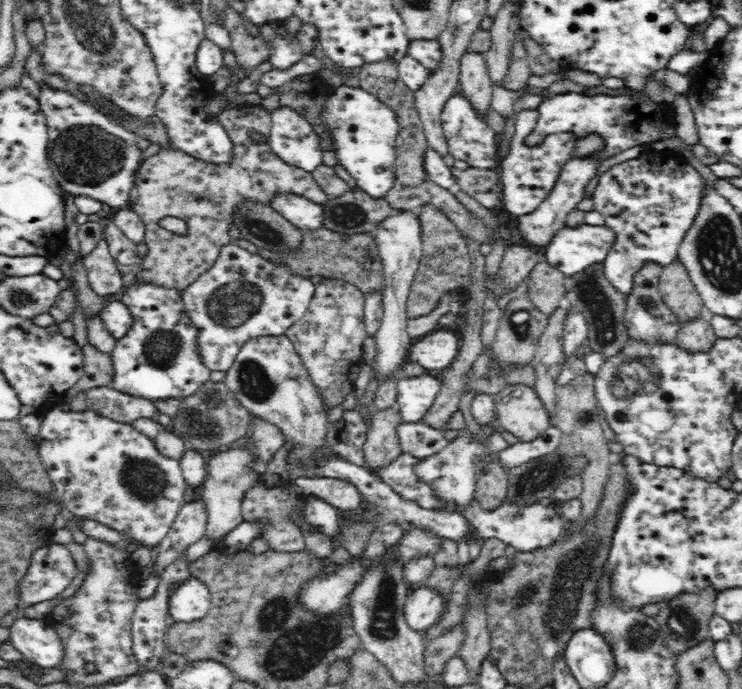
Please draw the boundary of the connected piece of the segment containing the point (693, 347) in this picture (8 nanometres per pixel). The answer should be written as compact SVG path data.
M700 316L681 323L675 342L689 351L709 351L716 339L712 323Z

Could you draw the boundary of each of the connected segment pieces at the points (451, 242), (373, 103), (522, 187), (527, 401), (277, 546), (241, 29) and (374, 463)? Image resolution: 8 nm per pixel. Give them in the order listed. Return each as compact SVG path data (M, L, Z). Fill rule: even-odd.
M424 205L418 210L421 223L421 239L423 253L419 259L419 267L415 271L414 280L411 282L409 297L407 298L407 315L414 318L430 314L438 300L452 290L470 290L470 256L462 232L451 222L447 216L435 206Z
M342 85L326 100L320 119L332 135L338 165L356 180L357 189L372 198L384 199L395 181L396 140L401 131L397 112L360 86Z
M522 110L516 114L516 132L510 140L510 150L504 160L499 162L502 179L502 200L504 208L517 217L532 214L548 198L552 188L558 182L558 174L572 159L578 137L570 132L549 135L536 147L526 145L525 138L536 129L538 110Z
M523 384L506 385L492 396L496 403L496 424L524 442L538 438L552 426L549 411L534 390L533 386Z
M259 483L246 492L240 511L242 511L243 521L262 521L264 523L264 530L258 537L267 540L268 550L299 551L305 548L304 532L288 517L290 512L298 507L298 504L303 505L303 500L299 497L292 497L283 490L283 487L267 488Z
M231 7L225 10L223 27L228 30L231 38L231 50L236 57L238 67L244 71L254 69L262 64L270 54L270 45L264 39L258 39L248 34L251 27L246 26L242 13Z
M397 404L384 410L377 410L374 416L371 416L370 430L367 432L365 442L369 466L364 466L370 473L377 475L379 467L389 465L403 453L396 433L398 424L402 423L402 415Z

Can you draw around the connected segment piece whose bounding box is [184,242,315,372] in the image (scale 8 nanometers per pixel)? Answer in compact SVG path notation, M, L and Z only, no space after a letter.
M235 242L221 249L214 266L184 289L185 306L202 333L202 356L210 371L228 371L250 338L282 336L309 309L315 294L310 278L292 274L285 264L270 262Z

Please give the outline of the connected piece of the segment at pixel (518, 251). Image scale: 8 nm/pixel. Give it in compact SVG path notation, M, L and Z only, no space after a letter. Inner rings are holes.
M515 243L506 246L499 271L502 278L514 289L525 279L538 262L546 261L546 257L538 249L528 243Z

